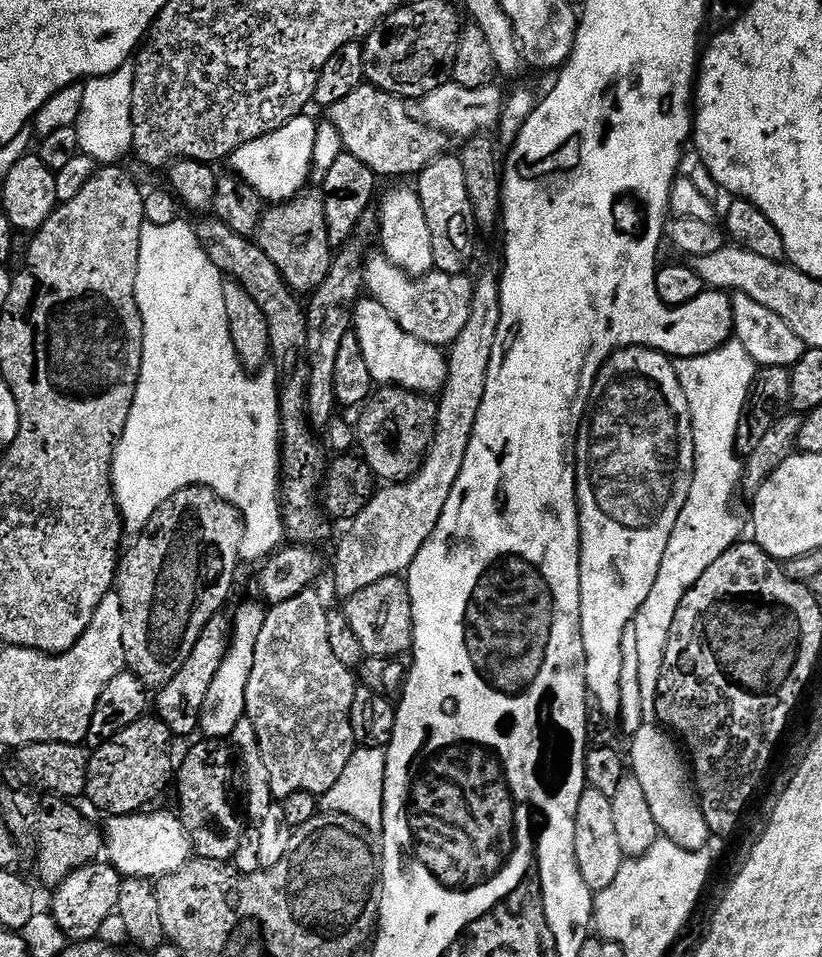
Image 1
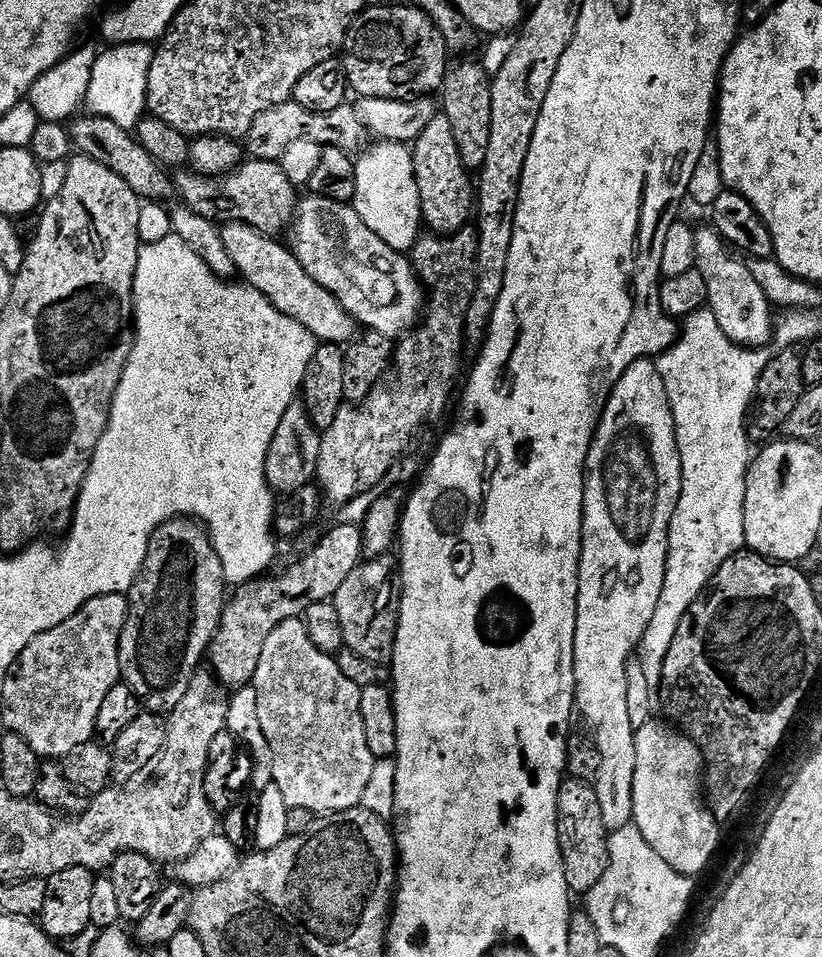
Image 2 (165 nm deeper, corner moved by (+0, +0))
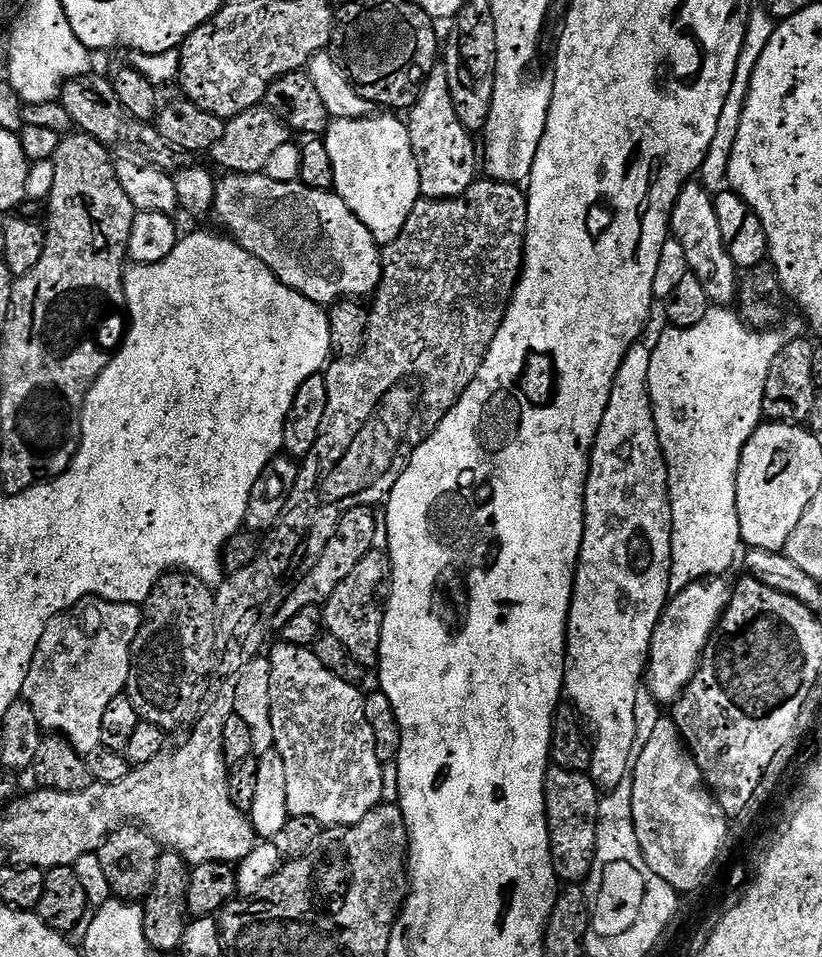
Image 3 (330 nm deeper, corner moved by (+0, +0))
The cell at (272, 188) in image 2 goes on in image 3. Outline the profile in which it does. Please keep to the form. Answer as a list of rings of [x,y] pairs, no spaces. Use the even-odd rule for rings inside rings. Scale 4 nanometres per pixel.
[[[89,74],[66,81],[58,102],[70,114],[73,125],[83,135],[92,136],[99,144],[125,144],[132,151],[129,153],[135,154],[143,163],[152,164],[169,174],[189,167],[189,153],[182,152],[170,142],[166,142],[155,123],[134,118],[134,114],[130,114],[130,110],[126,110],[126,106],[118,102],[118,94],[107,75],[104,77]]]

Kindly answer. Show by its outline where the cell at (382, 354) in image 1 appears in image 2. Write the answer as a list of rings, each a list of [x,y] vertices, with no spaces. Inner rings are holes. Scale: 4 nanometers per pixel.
[[[228,222],[220,228],[222,242],[226,242],[226,250],[234,258],[239,275],[247,287],[258,290],[286,318],[294,318],[294,322],[302,322],[306,330],[315,336],[317,341],[326,344],[347,345],[358,336],[358,323],[351,314],[332,296],[330,290],[318,286],[310,274],[298,262],[291,247],[287,243],[279,244],[279,239],[267,236],[254,226],[239,222]]]

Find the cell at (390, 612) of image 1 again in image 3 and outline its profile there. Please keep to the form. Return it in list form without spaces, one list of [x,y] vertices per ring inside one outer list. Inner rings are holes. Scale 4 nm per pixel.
[[[373,550],[354,566],[354,571],[339,584],[338,590],[322,606],[327,635],[338,638],[346,646],[349,657],[360,664],[375,665],[380,659],[380,639],[384,610],[392,592],[392,559],[387,551]]]

